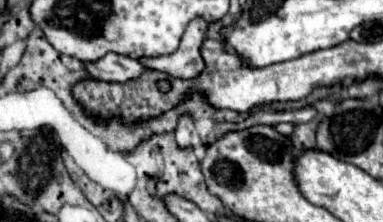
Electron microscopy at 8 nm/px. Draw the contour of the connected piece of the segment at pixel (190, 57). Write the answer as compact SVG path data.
M196 18L188 24L182 36L180 48L174 54L158 56L158 58L140 58L140 60L144 60L144 64L148 64L152 70L166 72L172 78L184 78L184 80L196 78L206 68L204 58L200 54L200 46L206 38L206 30L208 30L208 24Z

